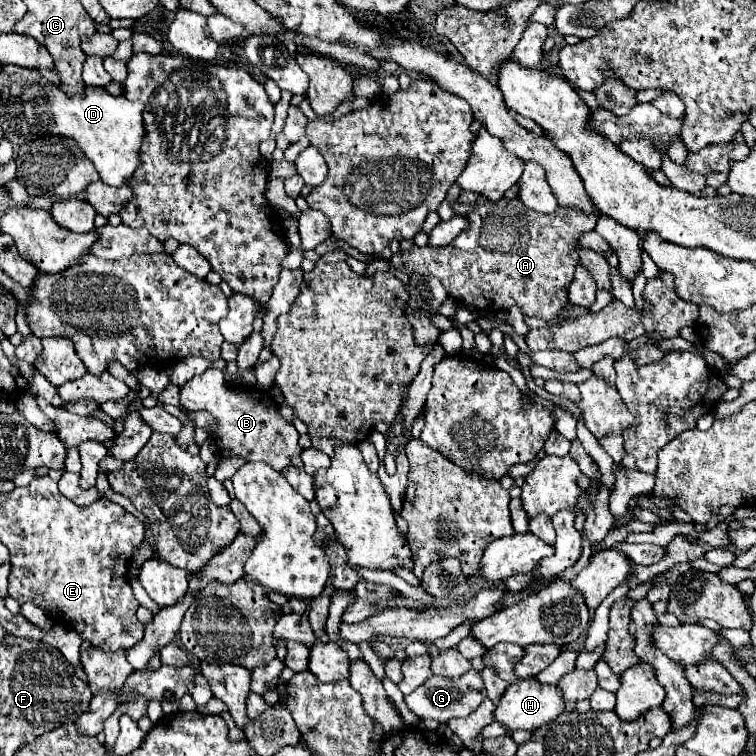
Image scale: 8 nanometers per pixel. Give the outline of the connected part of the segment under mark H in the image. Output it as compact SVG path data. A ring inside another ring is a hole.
M531 677L531 679L521 679L507 687L499 705L493 711L493 717L507 729L507 733L513 733L517 729L535 731L553 721L557 715L561 715L563 709L565 701L561 701L561 691L555 685L541 685L535 677Z

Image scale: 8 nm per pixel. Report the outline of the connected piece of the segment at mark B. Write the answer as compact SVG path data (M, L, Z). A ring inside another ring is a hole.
M209 367L203 375L193 377L181 387L181 407L189 411L205 409L213 413L219 421L215 433L211 433L213 441L219 447L219 453L225 457L243 457L247 461L263 461L277 471L285 467L301 467L301 447L297 445L299 433L293 425L289 425L277 411L277 403L267 391L255 387L233 389L225 385L223 373L215 367Z

